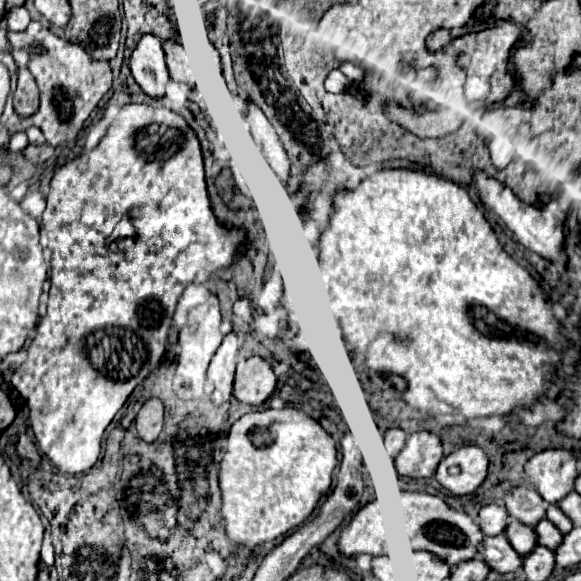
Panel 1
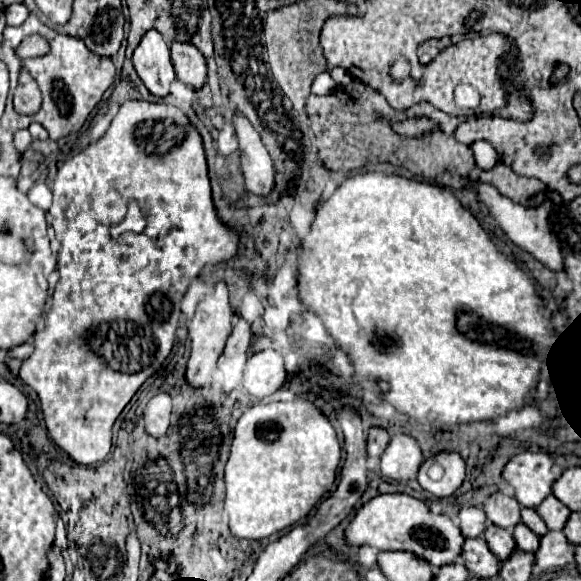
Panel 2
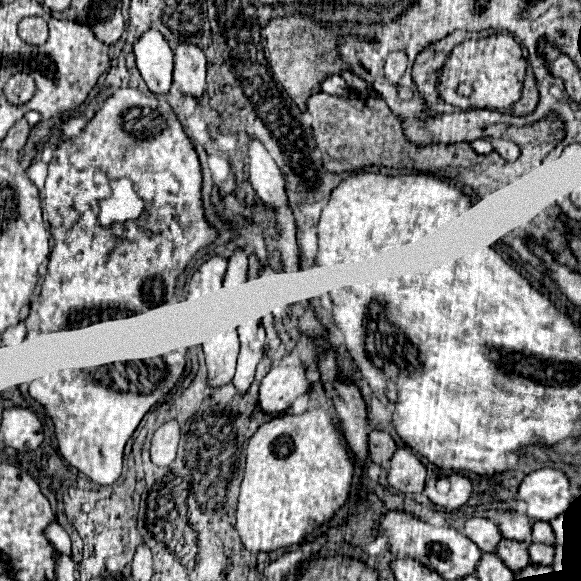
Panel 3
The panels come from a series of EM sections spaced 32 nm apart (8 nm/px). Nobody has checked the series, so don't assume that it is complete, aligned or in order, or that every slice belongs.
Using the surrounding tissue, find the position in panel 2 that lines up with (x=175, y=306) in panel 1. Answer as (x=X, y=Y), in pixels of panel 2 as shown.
(x=183, y=299)

